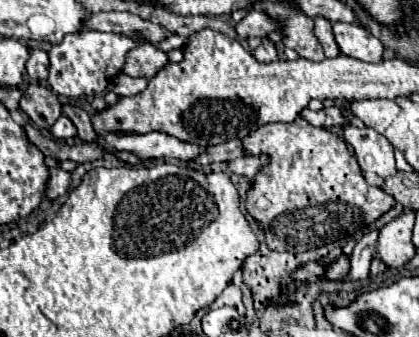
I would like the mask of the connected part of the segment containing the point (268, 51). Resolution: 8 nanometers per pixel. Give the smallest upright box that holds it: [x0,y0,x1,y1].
[253,38,277,62]

